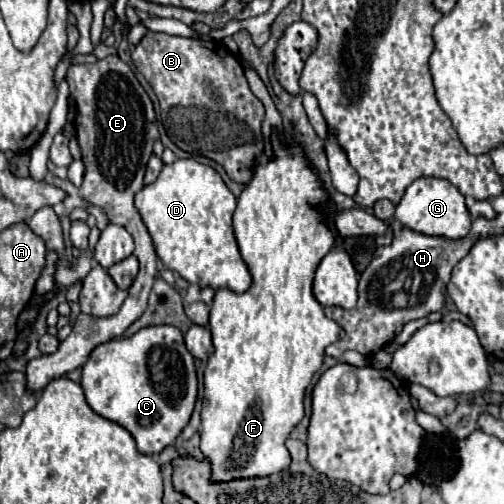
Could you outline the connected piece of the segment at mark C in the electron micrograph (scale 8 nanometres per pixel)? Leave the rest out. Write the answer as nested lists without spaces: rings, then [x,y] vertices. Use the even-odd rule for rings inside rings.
[[[147,326],[129,338],[115,338],[99,344],[83,366],[81,386],[85,390],[87,404],[99,416],[127,428],[137,442],[137,450],[153,456],[159,454],[165,446],[173,444],[179,432],[187,426],[197,400],[197,370],[193,356],[185,348],[181,330],[175,326]]]

